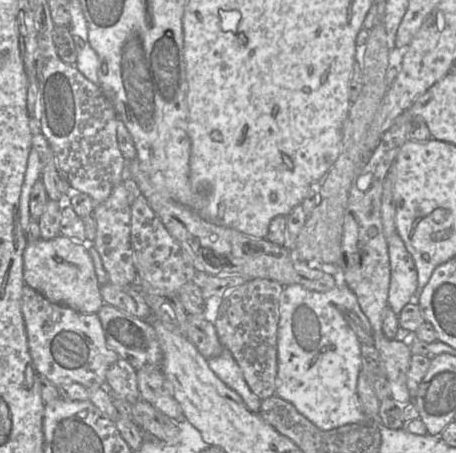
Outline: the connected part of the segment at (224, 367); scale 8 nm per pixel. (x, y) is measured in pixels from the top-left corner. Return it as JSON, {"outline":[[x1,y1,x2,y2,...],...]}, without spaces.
{"outline":[[224,348,223,352,208,359,208,365,215,375,229,388,241,396,246,407,254,414,259,414,261,400,246,383,243,373,231,352]]}

